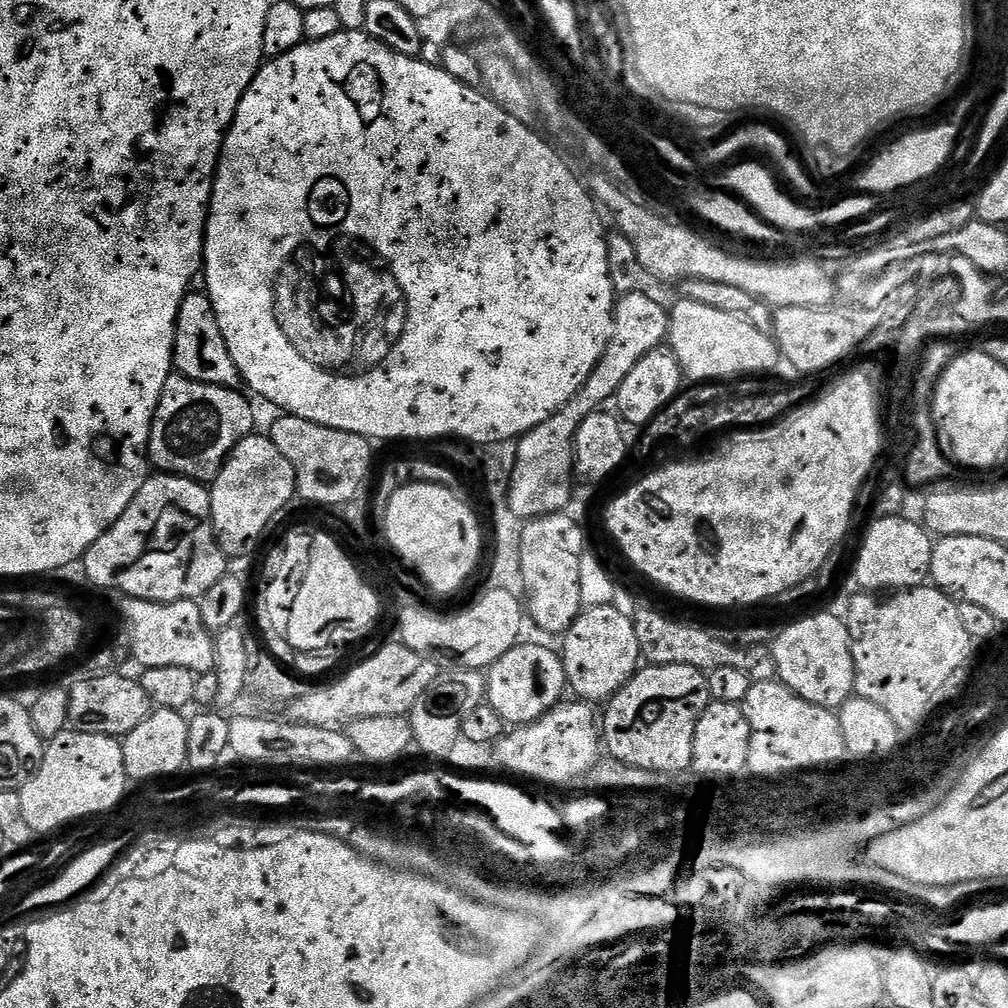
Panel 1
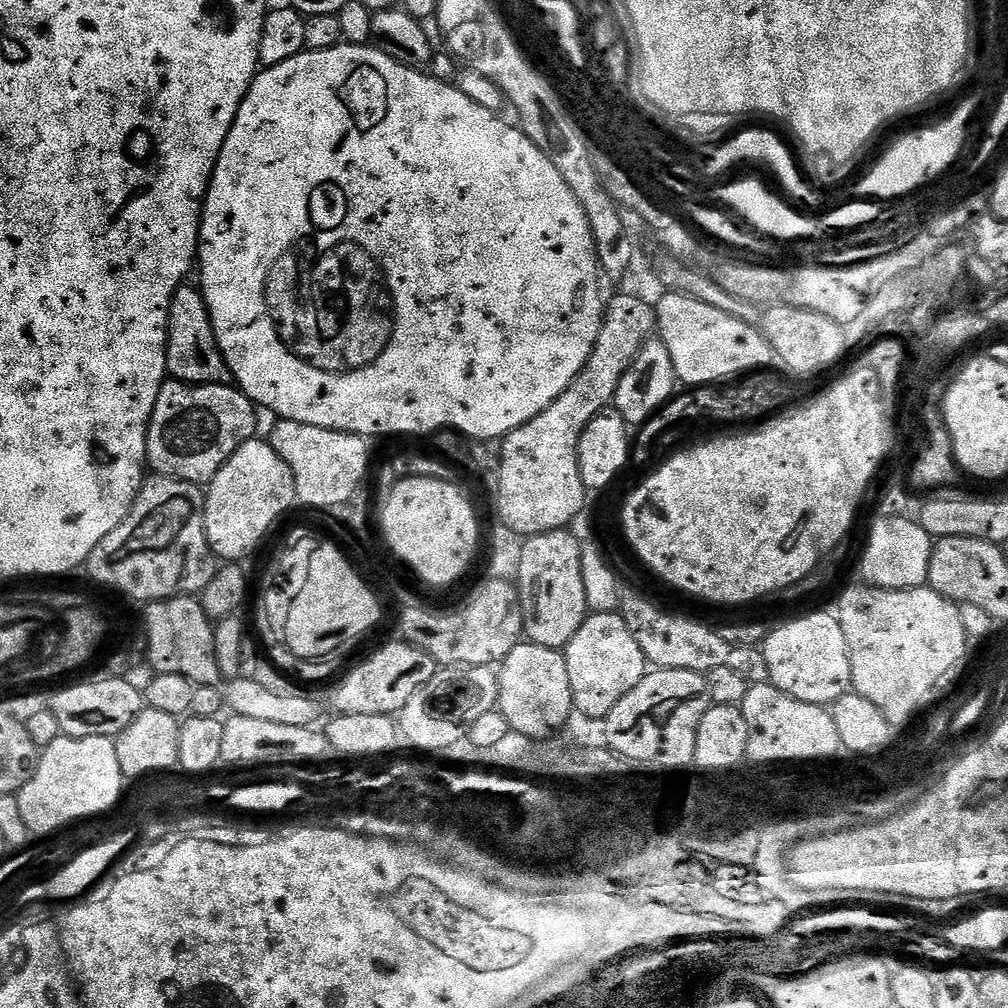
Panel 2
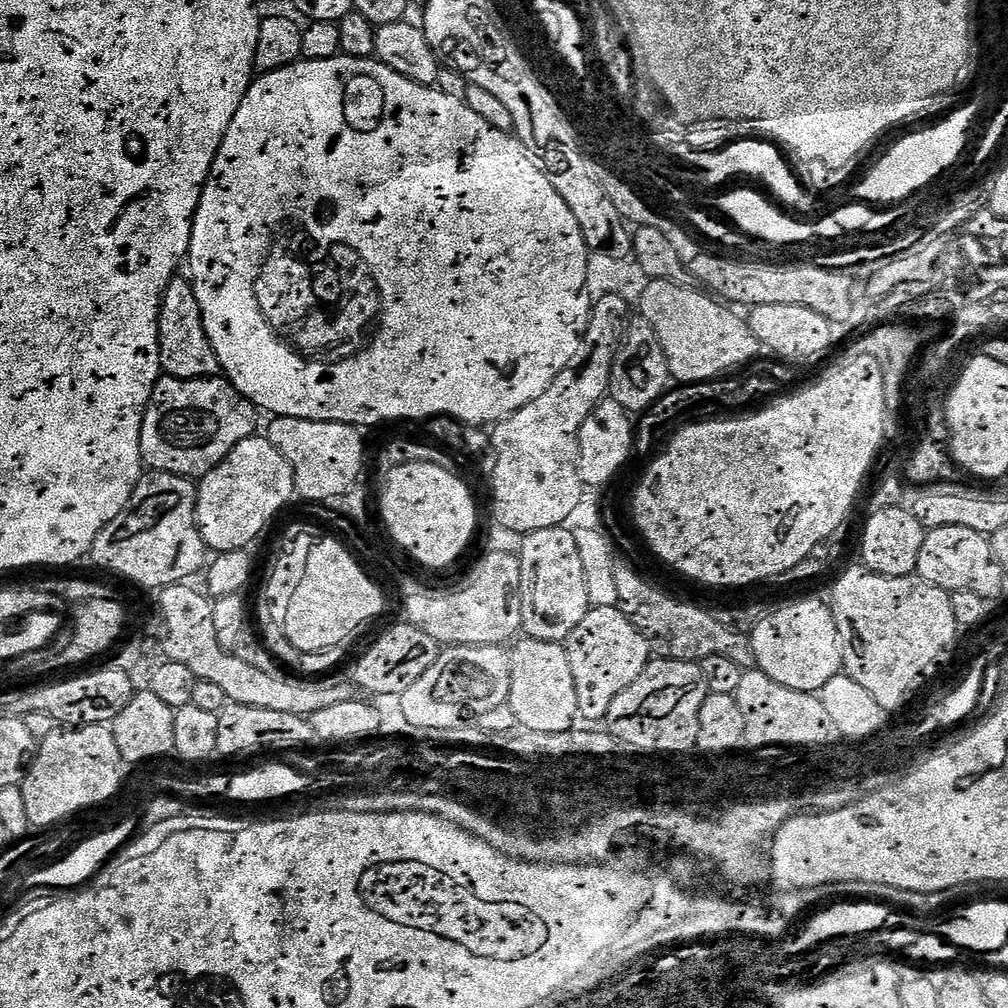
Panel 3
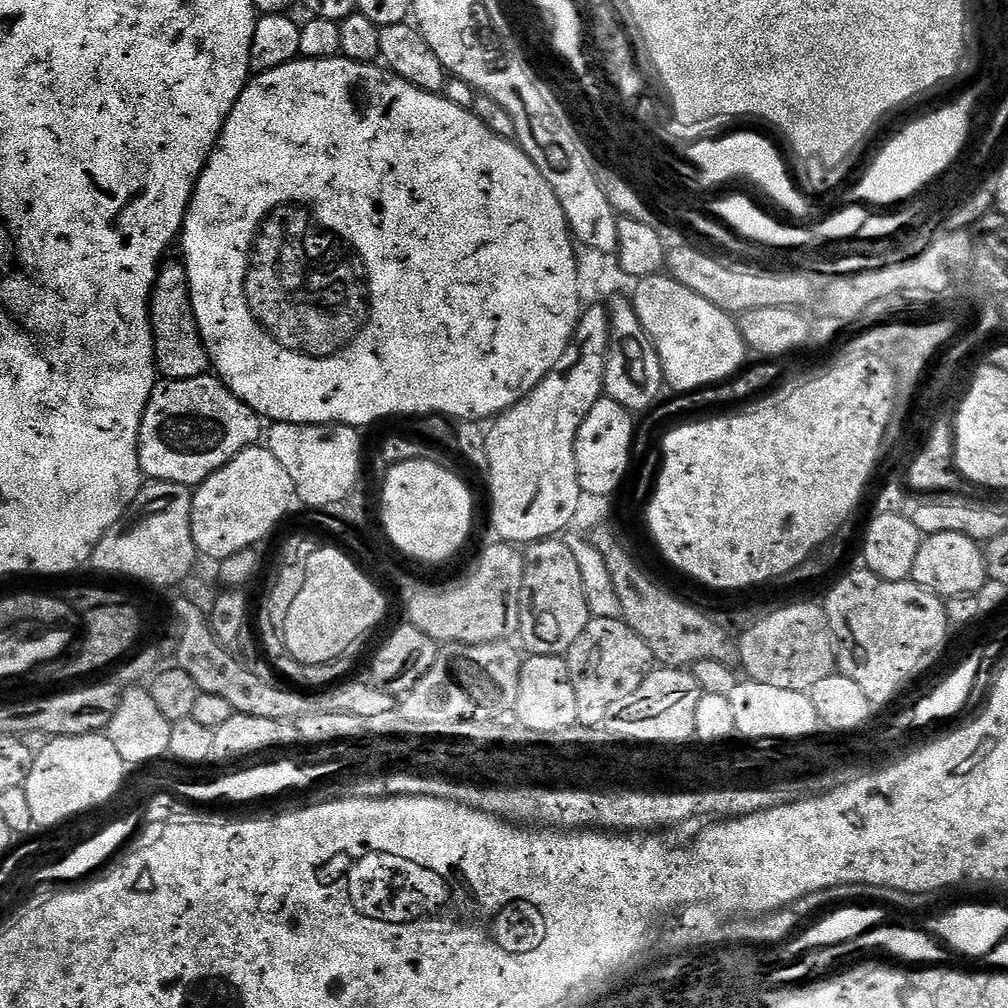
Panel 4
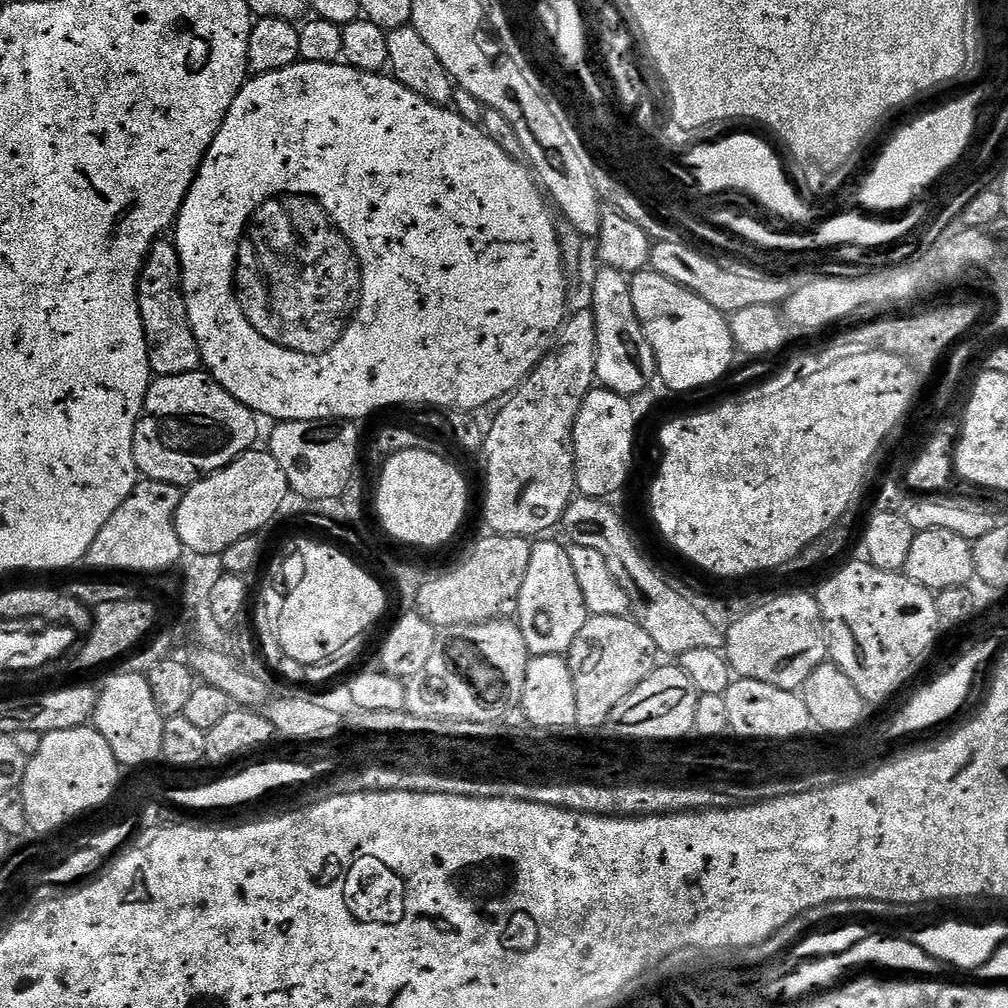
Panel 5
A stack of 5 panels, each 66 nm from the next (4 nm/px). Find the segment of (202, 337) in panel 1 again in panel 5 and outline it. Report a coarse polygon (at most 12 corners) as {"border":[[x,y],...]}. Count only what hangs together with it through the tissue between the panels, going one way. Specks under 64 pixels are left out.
{"border":[[152,242],[138,306],[156,376],[201,371],[180,255]]}

